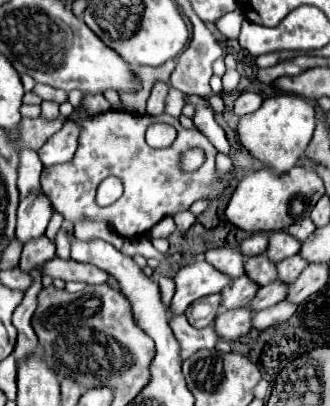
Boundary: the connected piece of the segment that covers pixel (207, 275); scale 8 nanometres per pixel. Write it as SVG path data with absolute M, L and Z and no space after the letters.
M191 261L177 271L175 283L177 291L171 299L171 313L183 313L189 303L199 297L219 293L225 285L231 283L231 279L209 267L209 263L205 261Z

